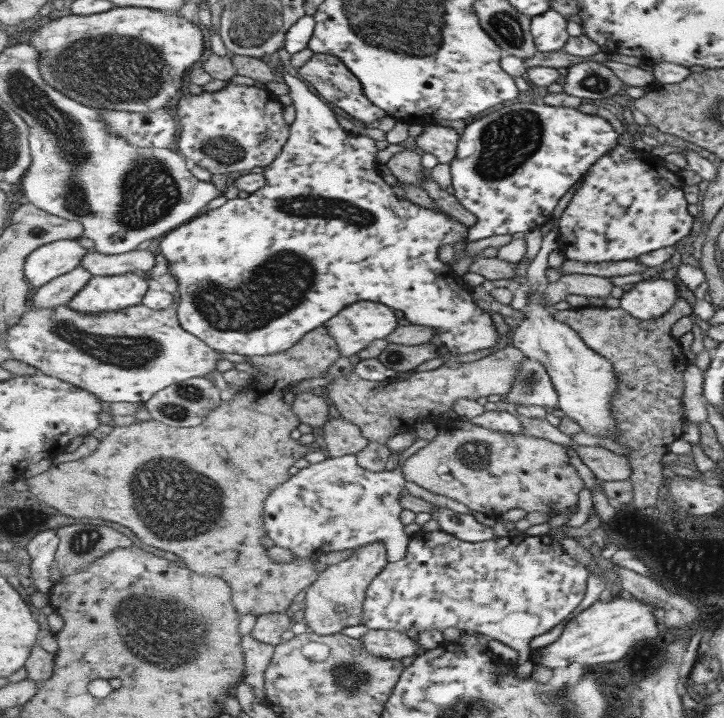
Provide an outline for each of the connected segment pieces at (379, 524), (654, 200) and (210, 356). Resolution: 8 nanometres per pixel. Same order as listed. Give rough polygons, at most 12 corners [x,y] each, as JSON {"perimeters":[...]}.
{"perimeters":[[[327,457],[269,496],[296,558],[381,540],[403,560],[402,470]],[[620,142],[561,217],[565,258],[628,261],[695,224],[683,178]],[[175,296],[97,315],[33,304],[10,359],[107,403],[146,404],[222,359]]]}

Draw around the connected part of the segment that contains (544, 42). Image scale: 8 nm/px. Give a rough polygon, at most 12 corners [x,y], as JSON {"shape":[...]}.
{"shape":[[553,8],[533,17],[538,50],[563,50],[568,20]]}

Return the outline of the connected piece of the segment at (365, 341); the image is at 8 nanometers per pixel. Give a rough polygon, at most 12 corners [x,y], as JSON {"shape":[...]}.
{"shape":[[350,304],[325,327],[359,356],[399,327],[386,304]]}

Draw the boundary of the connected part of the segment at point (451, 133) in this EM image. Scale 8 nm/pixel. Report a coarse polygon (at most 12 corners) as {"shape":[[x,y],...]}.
{"shape":[[424,126],[409,144],[441,164],[457,158],[460,136],[453,128]]}

